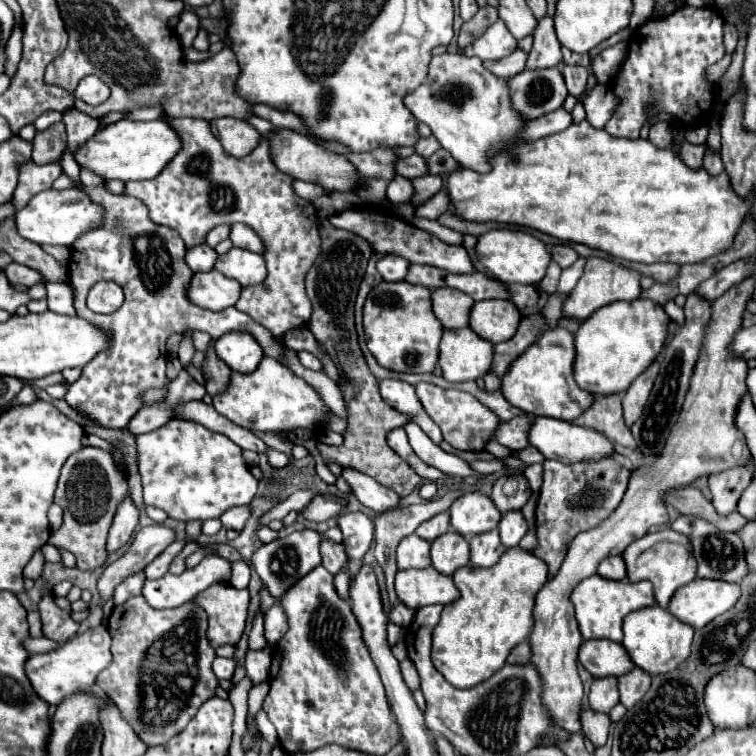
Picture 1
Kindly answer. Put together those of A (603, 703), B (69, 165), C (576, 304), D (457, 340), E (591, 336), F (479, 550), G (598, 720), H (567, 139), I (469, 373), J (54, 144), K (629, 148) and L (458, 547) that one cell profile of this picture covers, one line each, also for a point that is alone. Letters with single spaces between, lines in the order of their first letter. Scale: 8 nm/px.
A
B
C
D I
E
F
G
H K
J
L

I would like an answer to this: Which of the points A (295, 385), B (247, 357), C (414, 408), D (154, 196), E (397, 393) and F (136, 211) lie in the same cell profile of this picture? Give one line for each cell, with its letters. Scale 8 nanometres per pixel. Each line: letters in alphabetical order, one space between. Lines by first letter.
A
B
C E
D
F

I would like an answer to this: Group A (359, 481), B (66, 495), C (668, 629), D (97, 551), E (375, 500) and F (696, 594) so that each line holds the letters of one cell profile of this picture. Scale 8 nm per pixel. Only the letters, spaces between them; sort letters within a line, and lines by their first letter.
A E
B D
C
F

